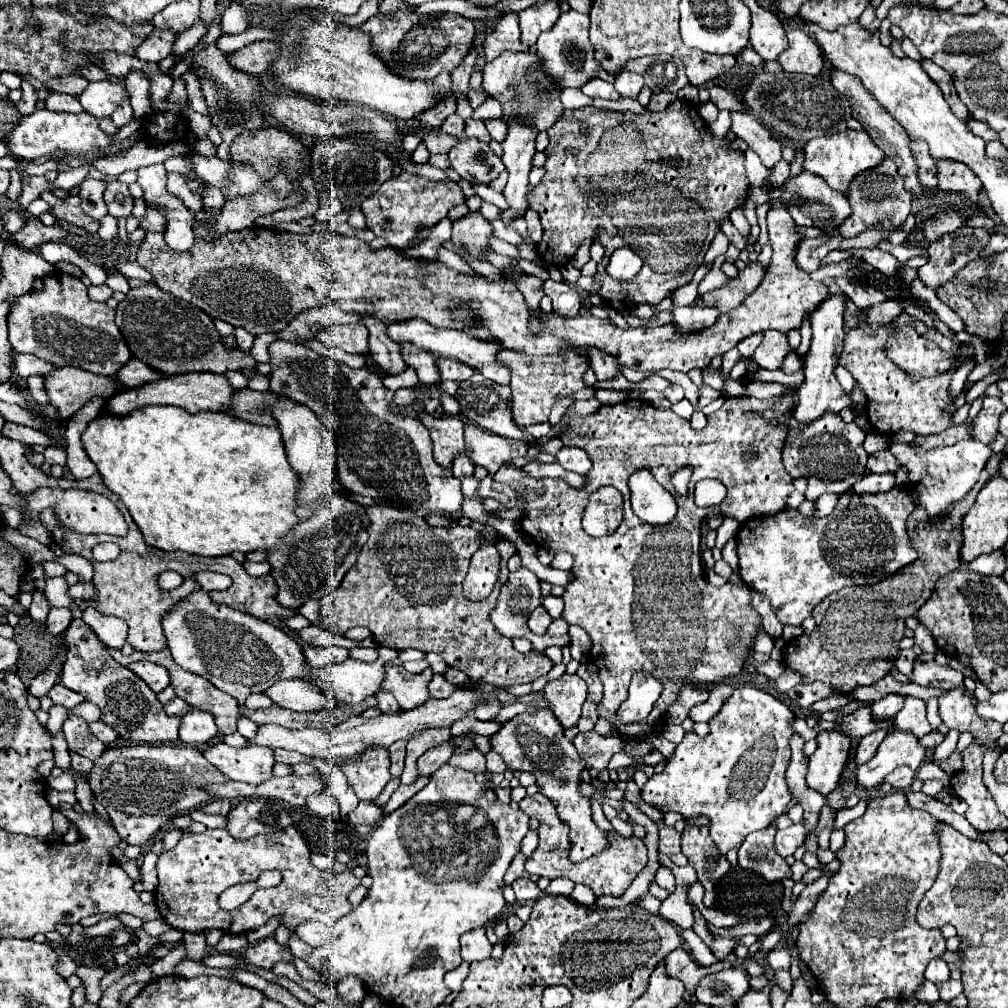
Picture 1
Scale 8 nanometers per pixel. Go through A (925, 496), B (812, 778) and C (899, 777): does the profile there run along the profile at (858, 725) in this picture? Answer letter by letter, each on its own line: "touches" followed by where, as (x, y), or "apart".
A: apart
B: touches (844, 735)
C: apart

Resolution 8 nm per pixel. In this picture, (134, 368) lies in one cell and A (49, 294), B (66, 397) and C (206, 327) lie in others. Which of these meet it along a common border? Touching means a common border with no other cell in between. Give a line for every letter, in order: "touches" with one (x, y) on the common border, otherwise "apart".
A: touches (122, 367)
B: touches (120, 382)
C: touches (149, 365)

